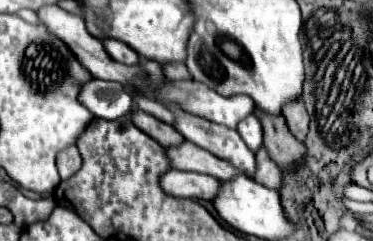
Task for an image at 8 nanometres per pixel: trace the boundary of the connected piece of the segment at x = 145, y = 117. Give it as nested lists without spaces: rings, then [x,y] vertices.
[[[135,110],[135,112],[131,114],[131,120],[133,120],[133,124],[135,124],[139,130],[143,130],[143,132],[149,134],[151,138],[155,138],[163,148],[179,146],[179,144],[183,144],[183,140],[185,140],[173,126],[169,126],[169,124],[165,124],[165,122],[153,118],[153,116],[149,116],[149,114],[145,114],[143,110]]]

